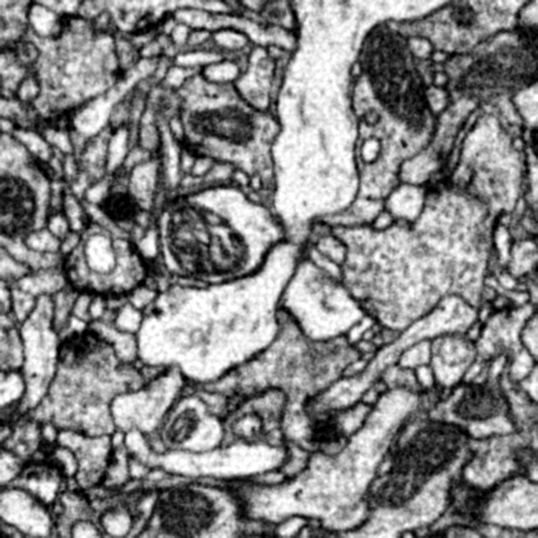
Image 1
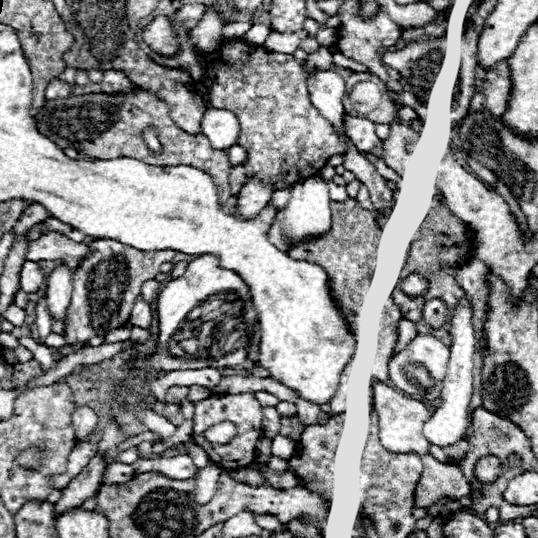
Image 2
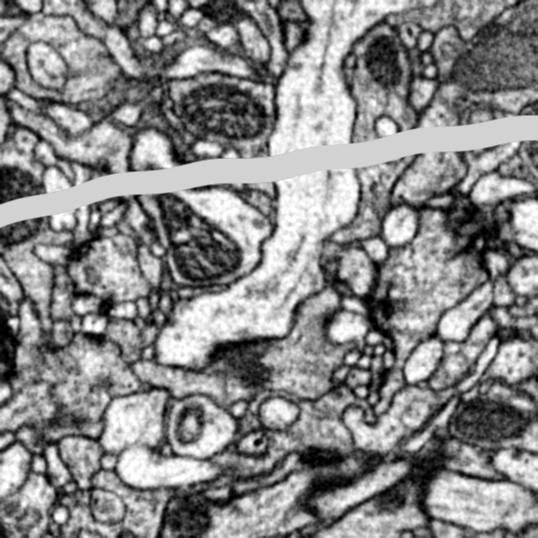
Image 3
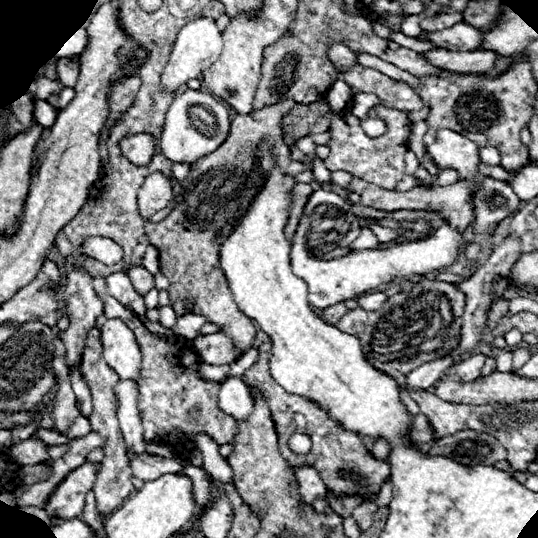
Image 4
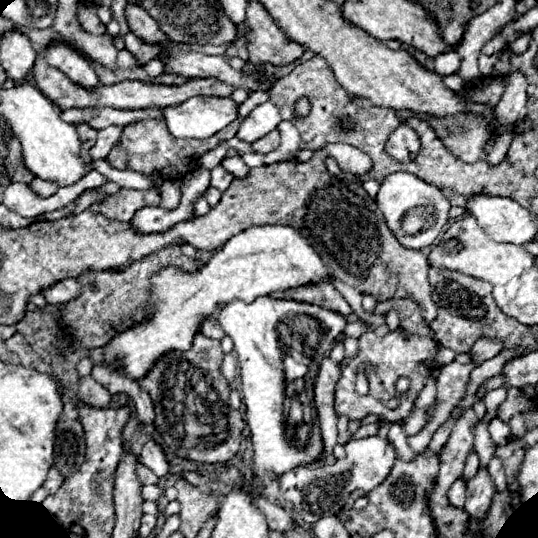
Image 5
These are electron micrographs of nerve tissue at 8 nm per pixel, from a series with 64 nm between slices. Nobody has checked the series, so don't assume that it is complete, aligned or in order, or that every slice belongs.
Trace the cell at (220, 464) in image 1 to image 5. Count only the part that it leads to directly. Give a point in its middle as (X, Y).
(502, 218)

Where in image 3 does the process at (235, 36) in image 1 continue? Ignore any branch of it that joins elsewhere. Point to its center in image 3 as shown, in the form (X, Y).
(226, 36)

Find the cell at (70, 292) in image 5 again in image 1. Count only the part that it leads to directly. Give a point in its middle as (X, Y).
(438, 99)

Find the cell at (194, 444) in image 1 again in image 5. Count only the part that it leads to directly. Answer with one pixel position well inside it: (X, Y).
(416, 210)

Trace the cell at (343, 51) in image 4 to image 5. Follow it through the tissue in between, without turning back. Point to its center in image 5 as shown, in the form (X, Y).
(484, 349)

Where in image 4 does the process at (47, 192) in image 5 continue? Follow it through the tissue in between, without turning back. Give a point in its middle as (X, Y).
(199, 490)

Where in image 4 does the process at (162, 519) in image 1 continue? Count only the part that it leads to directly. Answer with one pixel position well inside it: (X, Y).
(69, 164)

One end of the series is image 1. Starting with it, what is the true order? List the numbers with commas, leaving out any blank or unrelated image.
1, 2, 3, 4, 5

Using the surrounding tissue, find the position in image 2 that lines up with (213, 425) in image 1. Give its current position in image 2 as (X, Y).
(424, 349)

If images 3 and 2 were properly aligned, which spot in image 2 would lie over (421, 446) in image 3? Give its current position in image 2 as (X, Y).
(469, 147)

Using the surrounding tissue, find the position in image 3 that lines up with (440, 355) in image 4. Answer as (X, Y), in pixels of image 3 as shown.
(230, 70)

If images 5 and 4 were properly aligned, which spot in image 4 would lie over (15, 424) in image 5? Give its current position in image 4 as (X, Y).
(447, 508)

